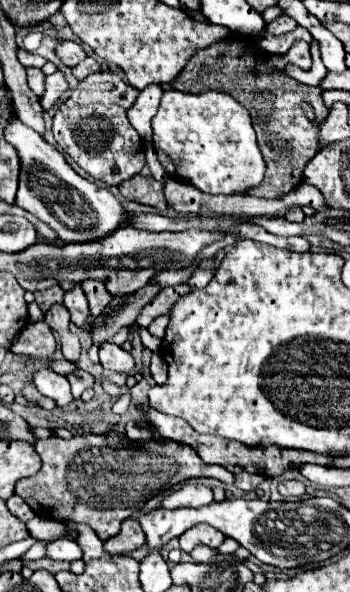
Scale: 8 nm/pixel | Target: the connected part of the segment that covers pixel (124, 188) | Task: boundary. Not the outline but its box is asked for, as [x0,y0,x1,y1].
[117,175,167,211]

